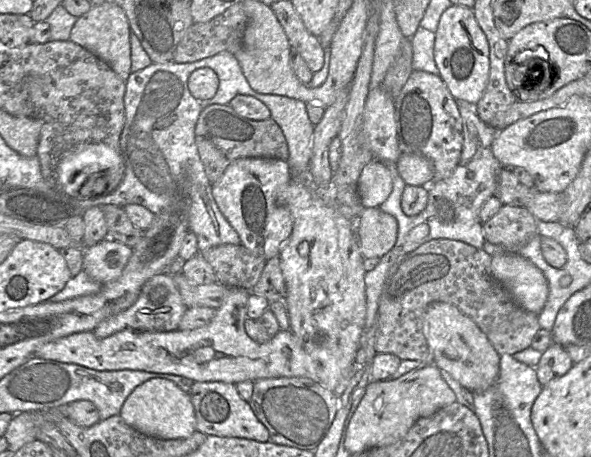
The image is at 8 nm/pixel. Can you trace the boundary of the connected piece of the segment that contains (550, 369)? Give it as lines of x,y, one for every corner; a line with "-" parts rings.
551,342
548,348
541,353
540,360
535,367
537,379
544,386
552,379
567,373
573,365
565,348

